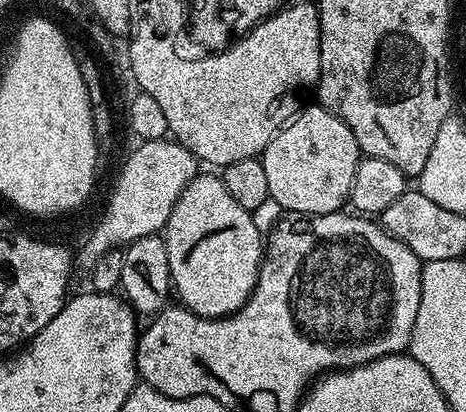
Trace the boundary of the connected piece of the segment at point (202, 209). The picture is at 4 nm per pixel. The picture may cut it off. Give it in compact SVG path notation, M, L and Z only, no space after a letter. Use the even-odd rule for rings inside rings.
M199 173L194 176L193 181L183 189L180 197L176 201L176 205L172 209L172 213L168 217L164 228L164 238L166 248L168 249L168 269L170 270L170 282L176 295L179 295L181 306L188 308L192 313L196 313L205 319L220 319L227 315L234 314L250 299L250 294L254 291L254 286L258 284L258 270L262 264L262 253L264 250L264 235L256 229L256 221L253 214L244 209L244 205L240 205L228 193L228 189L224 189L224 181L217 174L205 175Z

